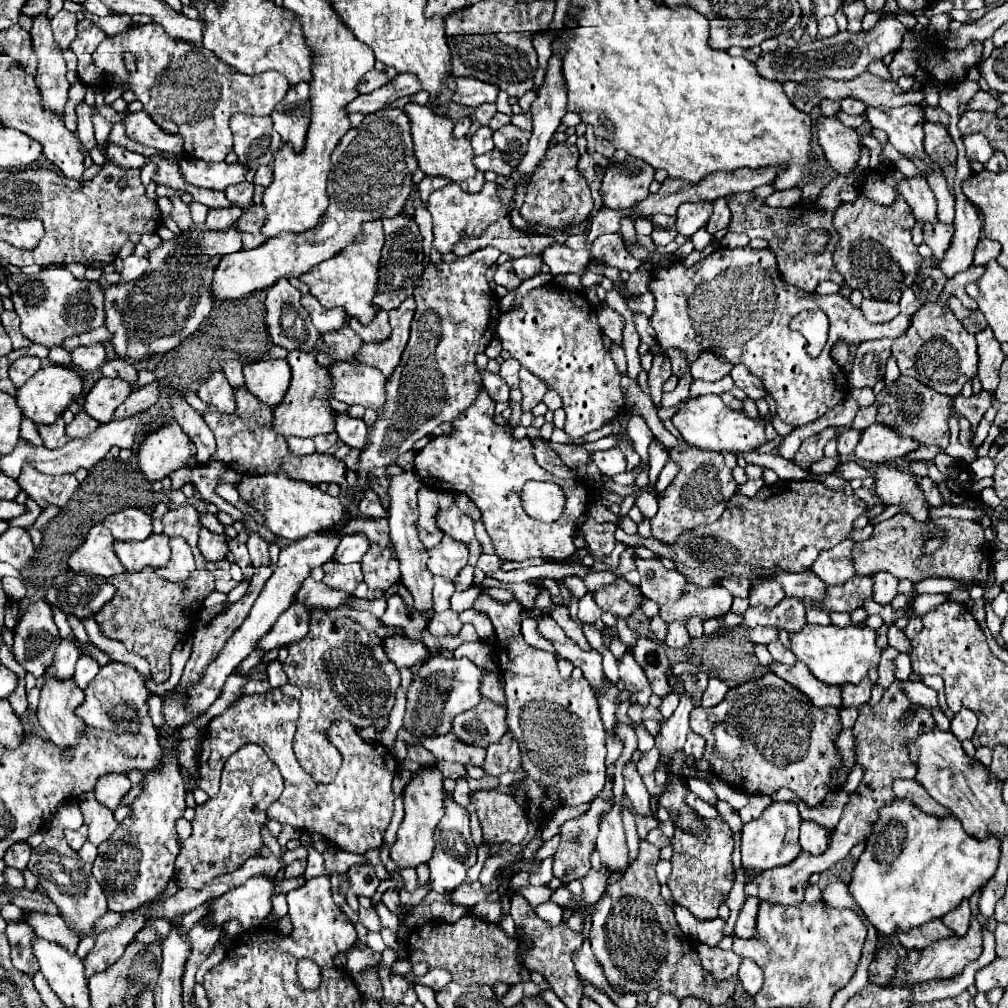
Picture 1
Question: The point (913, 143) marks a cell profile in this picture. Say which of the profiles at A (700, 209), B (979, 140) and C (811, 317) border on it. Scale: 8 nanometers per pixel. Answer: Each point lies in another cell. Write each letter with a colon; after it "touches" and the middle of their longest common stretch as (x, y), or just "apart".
A: apart
B: apart
C: apart

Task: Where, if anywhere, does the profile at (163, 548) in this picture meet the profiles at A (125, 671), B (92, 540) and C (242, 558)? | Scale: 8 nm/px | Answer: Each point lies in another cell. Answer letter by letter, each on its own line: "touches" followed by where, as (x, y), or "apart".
A: apart
B: touches (117, 556)
C: apart

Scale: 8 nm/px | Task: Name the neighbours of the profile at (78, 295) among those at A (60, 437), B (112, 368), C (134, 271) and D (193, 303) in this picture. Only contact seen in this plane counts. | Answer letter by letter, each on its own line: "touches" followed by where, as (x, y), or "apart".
A: apart
B: apart
C: apart
D: touches (103, 296)

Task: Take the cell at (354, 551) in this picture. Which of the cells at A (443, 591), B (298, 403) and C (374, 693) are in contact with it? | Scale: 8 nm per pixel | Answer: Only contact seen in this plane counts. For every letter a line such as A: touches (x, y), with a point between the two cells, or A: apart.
A: apart
B: apart
C: apart

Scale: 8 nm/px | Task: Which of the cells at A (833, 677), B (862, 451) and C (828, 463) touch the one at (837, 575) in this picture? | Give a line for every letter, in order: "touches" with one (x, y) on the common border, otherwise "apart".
A: apart
B: apart
C: apart

